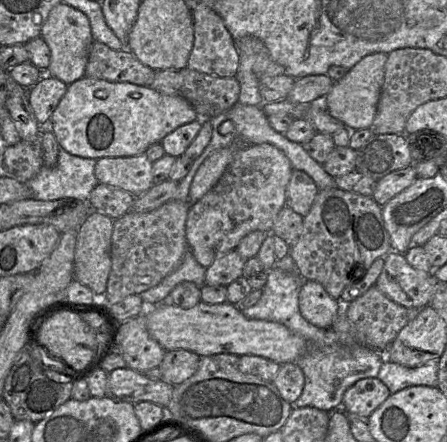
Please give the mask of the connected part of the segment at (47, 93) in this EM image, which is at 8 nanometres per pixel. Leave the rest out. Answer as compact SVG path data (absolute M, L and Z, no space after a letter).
M43 74L42 78L29 89L29 103L42 127L48 127L51 116L67 88L68 85L61 80Z

